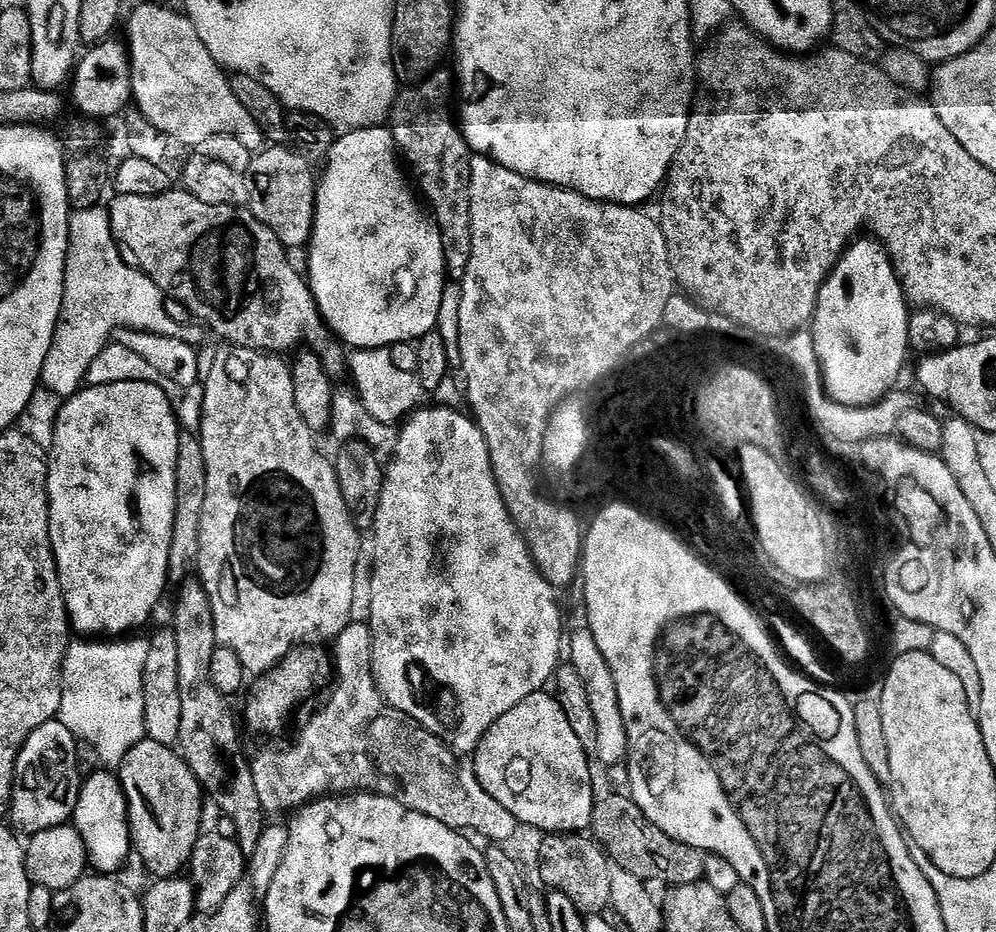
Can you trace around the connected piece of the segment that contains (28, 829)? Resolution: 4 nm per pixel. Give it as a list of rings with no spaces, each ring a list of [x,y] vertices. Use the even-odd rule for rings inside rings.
[[[59,719],[46,722],[26,738],[16,759],[16,776],[12,779],[12,806],[10,820],[25,834],[33,834],[67,825],[73,819],[82,783],[80,768],[76,765],[76,735]]]

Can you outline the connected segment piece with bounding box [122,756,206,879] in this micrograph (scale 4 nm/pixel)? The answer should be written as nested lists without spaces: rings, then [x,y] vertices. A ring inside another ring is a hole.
[[[181,756],[176,760],[176,776],[164,776],[160,784],[164,784],[168,792],[144,792],[144,796],[132,796],[132,788],[128,788],[128,784],[122,785],[128,802],[131,847],[155,879],[177,877],[183,871],[181,869],[187,867],[191,861],[193,848],[202,835],[202,816],[204,804],[206,805],[202,785]],[[172,784],[180,784],[180,792],[172,792]]]

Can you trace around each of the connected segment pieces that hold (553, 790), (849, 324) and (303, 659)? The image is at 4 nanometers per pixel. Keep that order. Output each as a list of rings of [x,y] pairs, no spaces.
[[[541,690],[527,696],[518,702],[518,706],[514,706],[514,710],[502,714],[502,718],[490,726],[476,747],[474,771],[486,794],[502,802],[502,806],[506,806],[506,810],[510,810],[510,814],[514,814],[521,825],[529,824],[530,827],[537,828],[540,834],[576,834],[587,829],[591,822],[594,795],[592,796],[592,768],[588,765],[589,753],[582,746],[578,734],[574,734],[555,695],[548,693],[547,696],[546,693],[547,691]]]
[[[872,238],[853,243],[828,275],[816,303],[816,314],[810,321],[813,349],[822,373],[824,391],[829,399],[846,408],[866,408],[893,391],[891,388],[904,368],[904,358],[910,354],[909,308],[885,249]]]
[[[293,647],[269,672],[257,675],[244,704],[244,724],[256,736],[276,736],[288,724],[292,711],[304,704],[319,688],[327,689],[334,676],[334,660],[320,648]]]

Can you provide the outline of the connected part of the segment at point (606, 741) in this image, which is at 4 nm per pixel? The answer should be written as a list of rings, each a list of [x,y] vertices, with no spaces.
[[[580,626],[570,638],[570,657],[568,662],[578,671],[586,687],[586,694],[590,703],[590,710],[594,713],[596,730],[596,746],[594,756],[606,766],[612,766],[627,757],[628,735],[622,720],[621,704],[618,702],[617,687],[614,686],[613,672],[609,664],[598,649],[594,634],[586,626]]]

